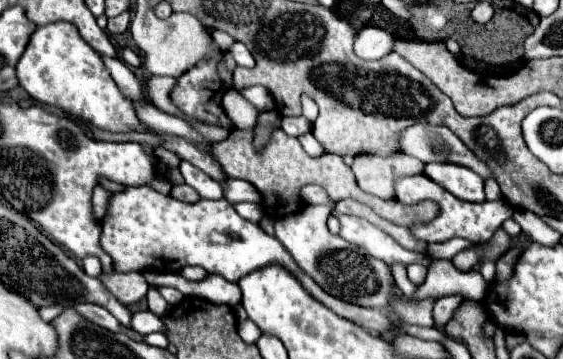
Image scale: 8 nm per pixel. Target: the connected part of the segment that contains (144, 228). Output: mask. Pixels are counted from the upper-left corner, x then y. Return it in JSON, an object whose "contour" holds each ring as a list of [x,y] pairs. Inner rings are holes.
{"contour":[[[127,186],[125,192],[113,194],[109,212],[101,220],[101,230],[101,248],[113,258],[115,272],[179,272],[183,266],[201,266],[229,282],[239,282],[243,276],[263,266],[277,264],[291,272],[301,282],[301,286],[315,296],[315,300],[325,304],[337,316],[347,318],[379,336],[393,330],[393,322],[385,312],[355,306],[329,296],[315,284],[315,280],[309,280],[309,276],[297,268],[297,262],[289,256],[289,252],[285,252],[283,244],[275,236],[265,234],[259,224],[241,218],[225,198],[187,204],[159,194],[149,186]]]}

